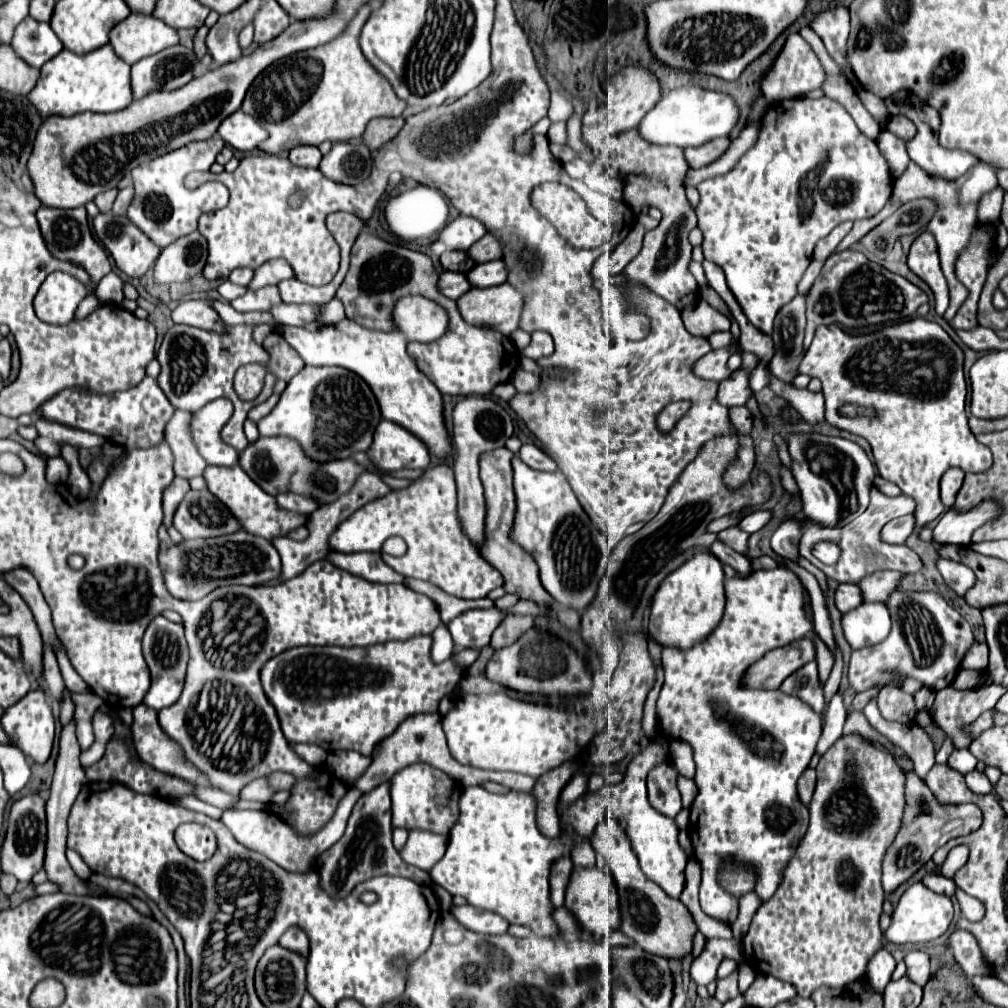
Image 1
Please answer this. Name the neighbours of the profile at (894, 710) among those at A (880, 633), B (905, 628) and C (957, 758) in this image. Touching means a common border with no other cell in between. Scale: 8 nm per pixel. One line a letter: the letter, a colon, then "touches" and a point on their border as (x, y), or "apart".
A: apart
B: touches (889, 683)
C: apart

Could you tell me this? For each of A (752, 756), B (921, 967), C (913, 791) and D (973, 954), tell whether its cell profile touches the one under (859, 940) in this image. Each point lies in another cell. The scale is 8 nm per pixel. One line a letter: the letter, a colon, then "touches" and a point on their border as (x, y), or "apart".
A: touches (792, 855)
B: apart
C: touches (895, 836)
D: apart

